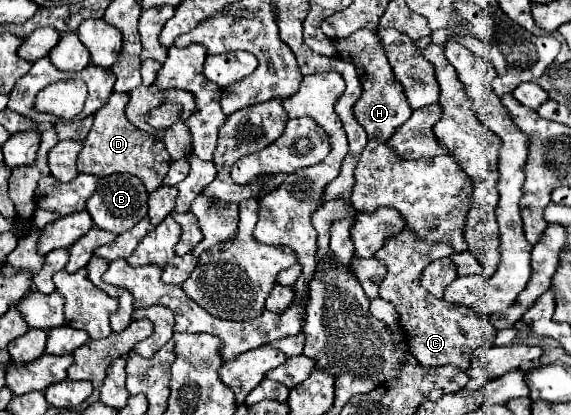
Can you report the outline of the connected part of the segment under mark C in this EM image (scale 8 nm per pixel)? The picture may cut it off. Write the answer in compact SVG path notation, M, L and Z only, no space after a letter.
M402 230L396 238L386 242L382 250L378 250L376 258L382 260L388 268L384 282L380 284L380 298L392 302L400 314L400 324L408 340L410 352L422 362L422 366L444 366L454 364L462 370L470 366L470 354L484 344L494 344L496 330L484 320L484 316L476 314L470 306L450 304L446 300L434 298L422 290L418 278L426 264L444 257L450 257L454 250L448 244L426 242L418 238L412 230Z

